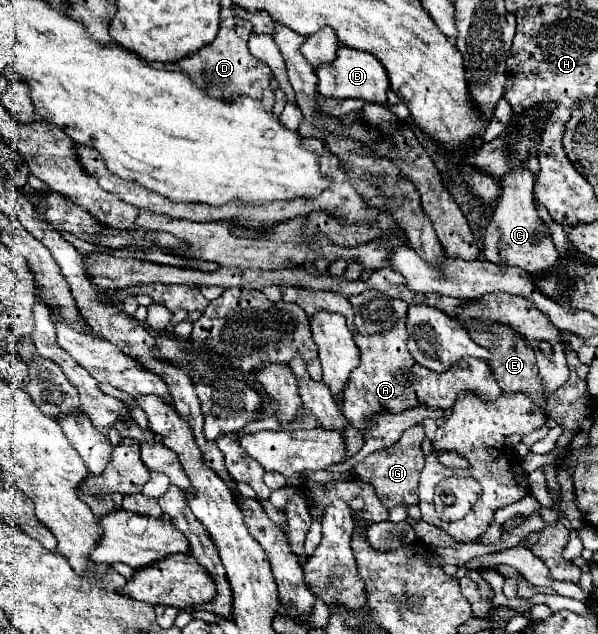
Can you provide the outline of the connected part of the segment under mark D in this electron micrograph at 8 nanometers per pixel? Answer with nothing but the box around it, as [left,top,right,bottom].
[177,16,275,112]

